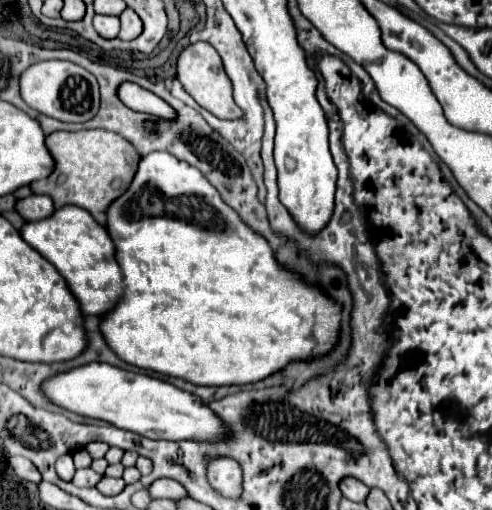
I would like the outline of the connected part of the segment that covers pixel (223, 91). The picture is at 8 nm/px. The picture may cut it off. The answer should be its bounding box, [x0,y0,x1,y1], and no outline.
[178,42,242,120]

